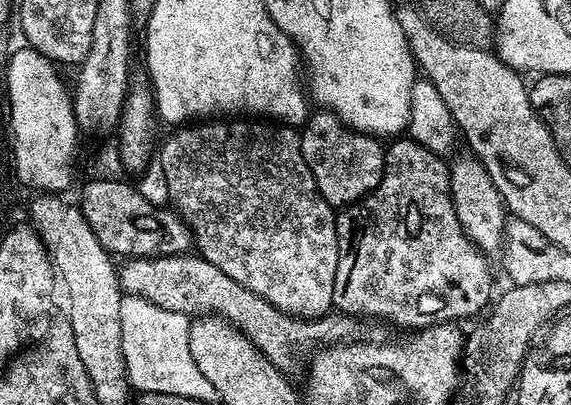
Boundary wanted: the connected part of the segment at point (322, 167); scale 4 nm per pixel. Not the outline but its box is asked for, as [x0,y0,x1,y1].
[299,111,385,207]

